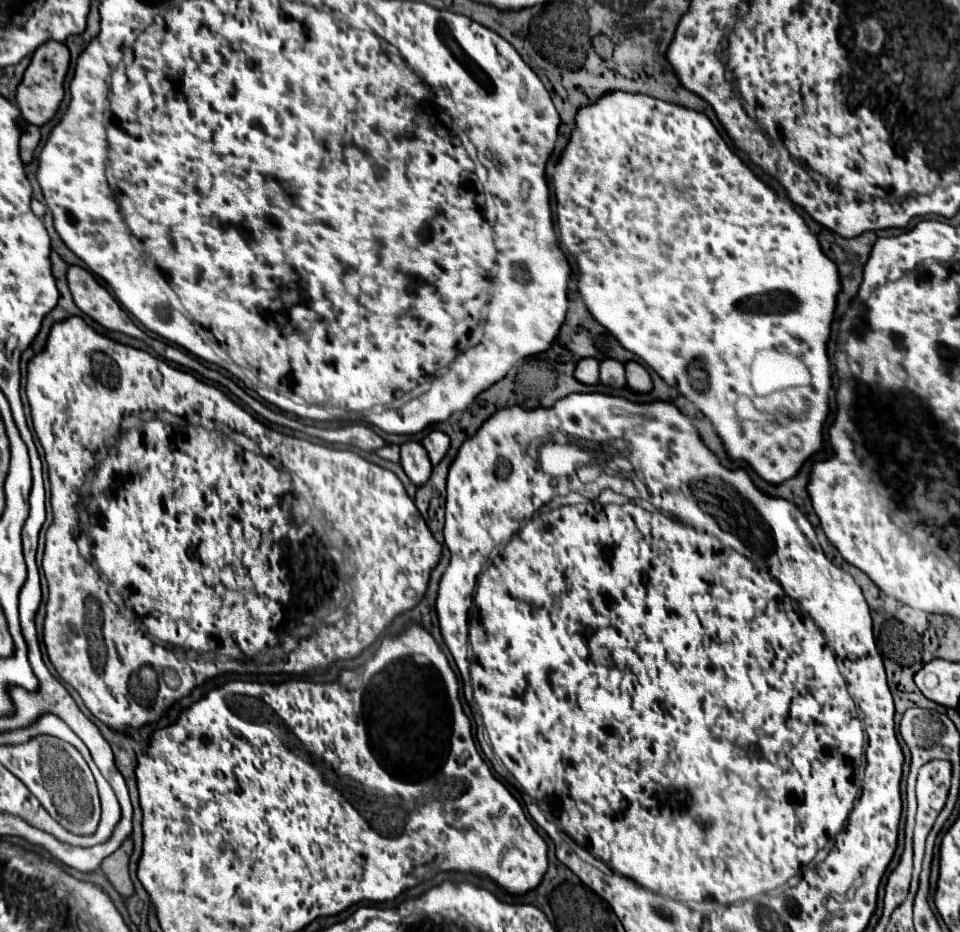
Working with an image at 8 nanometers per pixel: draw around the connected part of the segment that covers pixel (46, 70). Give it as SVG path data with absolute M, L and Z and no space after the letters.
M49 41L45 45L41 45L33 53L33 59L31 59L31 63L29 63L29 67L25 71L25 77L19 83L19 87L17 87L17 105L21 109L21 115L31 125L43 127L57 113L59 103L61 103L63 95L65 95L63 81L65 81L67 69L69 69L69 51L67 51L67 47L63 43Z

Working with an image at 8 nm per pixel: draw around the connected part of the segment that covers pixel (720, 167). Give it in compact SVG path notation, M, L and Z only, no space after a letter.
M609 93L609 97L601 97L601 101L597 101L597 105L585 107L579 111L577 115L577 129L573 129L571 139L555 167L553 173L553 185L555 185L555 199L557 199L557 227L559 227L559 237L561 243L567 247L569 255L577 261L579 265L579 293L587 305L589 311L593 311L593 317L605 325L605 329L609 329L617 341L631 353L639 355L647 365L651 365L663 379L665 383L669 383L671 387L679 389L697 409L701 409L701 413L705 413L705 417L713 423L713 427L717 429L727 455L735 461L747 461L757 475L761 475L765 481L769 483L783 483L791 477L797 475L797 471L801 469L801 465L817 451L823 449L823 435L821 435L821 427L823 421L827 419L829 413L829 389L831 389L831 367L829 367L829 357L827 357L827 341L829 341L829 331L831 331L831 321L833 321L833 311L835 311L835 297L839 293L839 273L837 273L837 265L833 265L833 261L829 261L825 257L825 253L821 251L821 247L817 245L815 235L809 231L809 227L805 225L803 217L793 209L793 203L785 197L779 197L771 187L767 187L761 179L757 179L753 175L753 171L739 159L739 155L723 141L723 137L717 133L715 125L701 113L673 105L673 103L665 103L659 101L655 97L645 97L645 95L631 95L631 93Z

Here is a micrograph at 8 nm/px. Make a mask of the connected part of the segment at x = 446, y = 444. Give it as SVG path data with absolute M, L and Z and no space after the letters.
M431 431L425 439L423 445L429 453L429 459L433 465L439 465L443 461L443 457L447 455L449 447L451 447L451 439L443 433L443 431Z

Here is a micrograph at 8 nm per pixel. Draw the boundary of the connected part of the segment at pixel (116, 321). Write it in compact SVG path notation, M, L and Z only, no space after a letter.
M71 265L67 271L67 281L75 305L85 315L111 331L121 331L135 337L135 325L125 313L125 309L101 283L97 283L97 279L87 269Z

